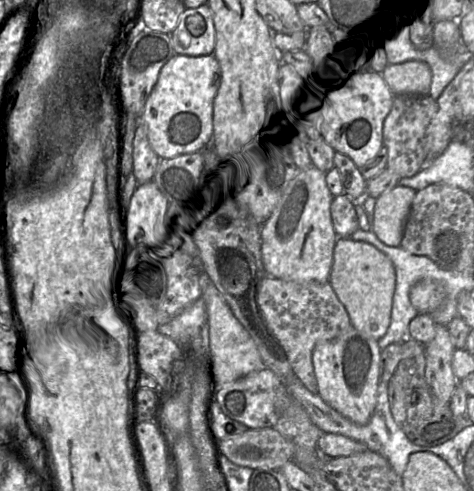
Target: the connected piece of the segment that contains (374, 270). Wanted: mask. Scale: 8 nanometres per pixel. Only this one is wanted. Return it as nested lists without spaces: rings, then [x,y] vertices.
[[[339,237],[334,247],[329,283],[345,306],[351,325],[375,340],[381,339],[390,324],[396,284],[392,261],[372,244]]]

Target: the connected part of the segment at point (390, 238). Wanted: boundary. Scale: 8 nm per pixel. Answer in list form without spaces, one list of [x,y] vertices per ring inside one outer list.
[[[397,184],[375,202],[372,231],[385,245],[400,245],[416,190]]]

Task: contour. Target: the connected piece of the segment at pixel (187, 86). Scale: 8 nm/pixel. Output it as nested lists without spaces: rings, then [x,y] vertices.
[[[175,54],[160,70],[149,95],[141,120],[146,126],[149,143],[160,159],[200,151],[213,138],[213,104],[221,84],[221,69],[214,55],[188,56]]]

